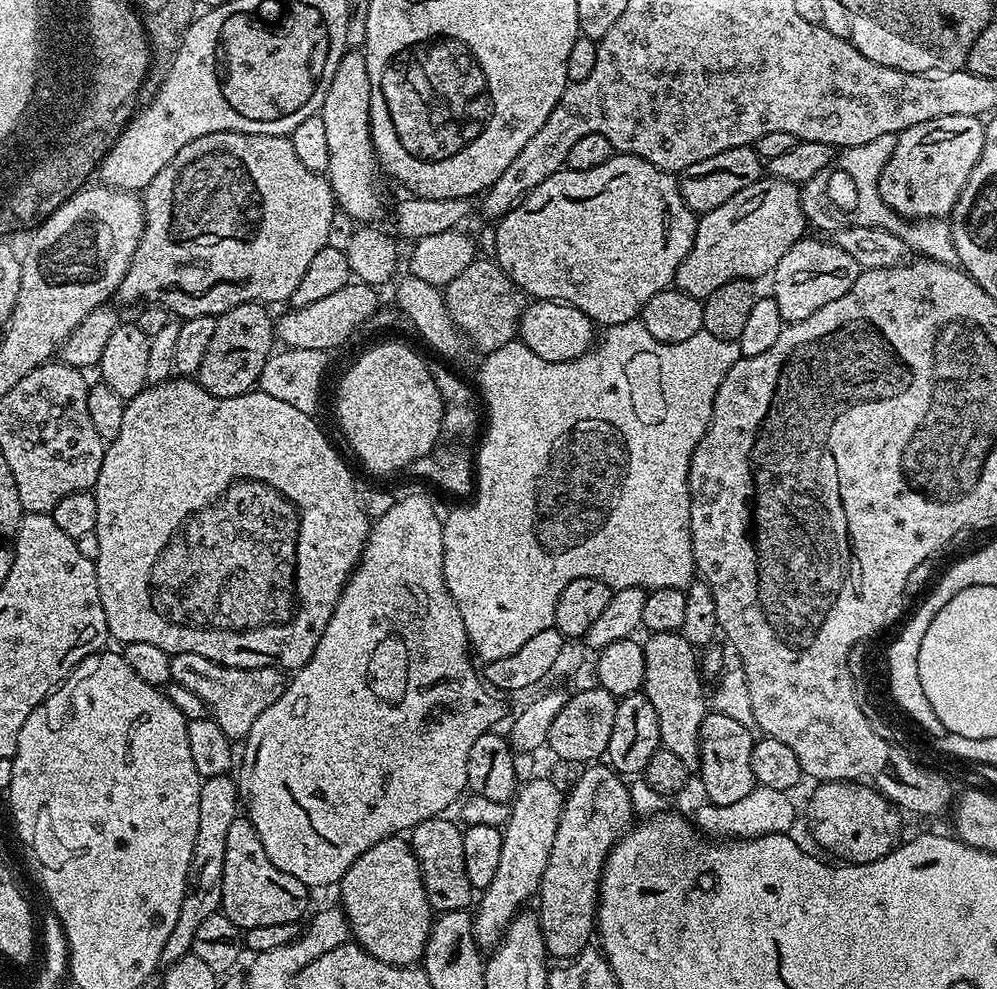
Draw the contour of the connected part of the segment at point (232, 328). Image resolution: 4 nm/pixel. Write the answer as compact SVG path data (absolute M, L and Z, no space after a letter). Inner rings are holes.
M246 302L216 317L214 335L198 373L199 384L210 394L218 398L234 398L257 387L262 368L274 352L274 316L268 312L271 311L263 304Z

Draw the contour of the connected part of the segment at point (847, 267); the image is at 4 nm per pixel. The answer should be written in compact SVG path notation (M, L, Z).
M805 238L790 246L786 254L782 254L782 262L770 274L772 289L770 295L778 302L778 314L782 314L785 322L793 324L802 322L802 318L810 318L814 310L822 310L822 306L834 302L834 298L842 298L850 286L860 277L862 269L846 250L833 244L831 239L811 240Z

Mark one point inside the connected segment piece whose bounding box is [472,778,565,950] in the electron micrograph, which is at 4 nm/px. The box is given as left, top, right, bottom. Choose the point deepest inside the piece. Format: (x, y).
(533, 814)

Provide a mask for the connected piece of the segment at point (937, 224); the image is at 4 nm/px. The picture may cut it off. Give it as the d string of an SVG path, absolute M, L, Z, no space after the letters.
M895 132L882 134L882 138L874 138L874 142L866 142L866 146L846 148L839 153L838 164L840 160L841 170L848 172L853 186L856 187L855 223L890 230L890 234L902 238L902 242L908 245L913 253L919 254L921 257L937 260L943 264L959 265L960 259L954 250L952 241L952 226L947 219L933 218L915 222L905 220L897 212L890 210L890 206L886 206L886 202L882 202L882 194L878 190L878 178L882 174L886 162L890 162L890 154L894 154L896 137Z

